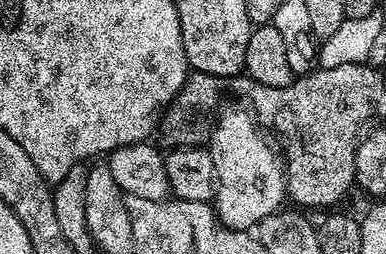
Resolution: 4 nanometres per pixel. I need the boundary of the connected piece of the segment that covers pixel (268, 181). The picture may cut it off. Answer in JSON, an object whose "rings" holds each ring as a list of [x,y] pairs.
{"rings":[[[246,110],[244,111],[227,111],[223,116],[220,114],[214,120],[209,136],[209,150],[213,157],[213,169],[215,170],[213,206],[216,215],[219,216],[219,221],[232,231],[250,232],[262,219],[274,215],[284,206],[287,176],[284,160],[280,156],[279,159],[275,156],[274,149],[263,140],[262,133],[264,132],[257,126],[256,120]]]}

